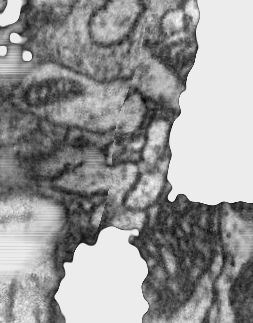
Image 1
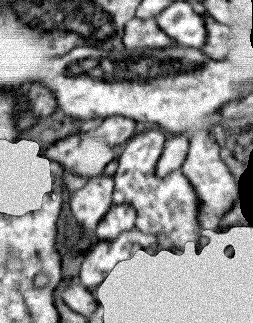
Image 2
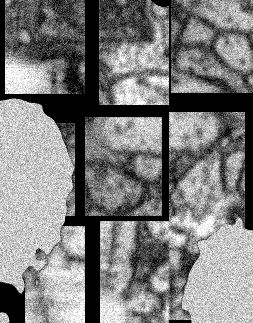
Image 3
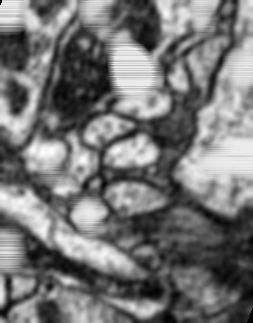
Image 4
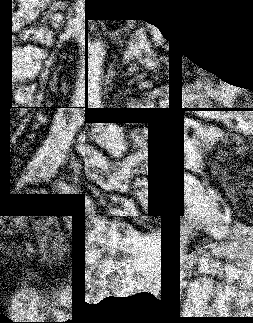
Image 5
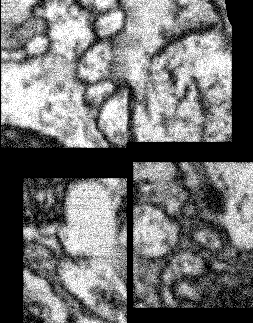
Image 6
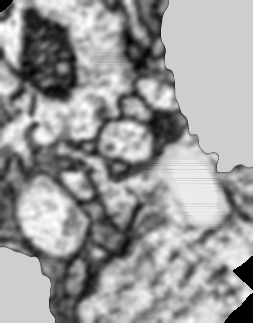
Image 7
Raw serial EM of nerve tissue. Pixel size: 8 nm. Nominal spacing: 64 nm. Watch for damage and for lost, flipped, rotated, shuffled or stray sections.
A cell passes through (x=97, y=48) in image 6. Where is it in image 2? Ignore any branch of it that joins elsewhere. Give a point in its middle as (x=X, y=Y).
(x=107, y=259)

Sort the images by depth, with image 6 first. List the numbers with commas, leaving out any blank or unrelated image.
6, 7, 3, 2, 5, 4, 1

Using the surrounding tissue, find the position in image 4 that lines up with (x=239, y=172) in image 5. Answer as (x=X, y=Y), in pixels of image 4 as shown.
(x=83, y=74)

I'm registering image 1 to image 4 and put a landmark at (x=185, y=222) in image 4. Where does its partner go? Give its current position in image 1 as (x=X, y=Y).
(x=38, y=164)

